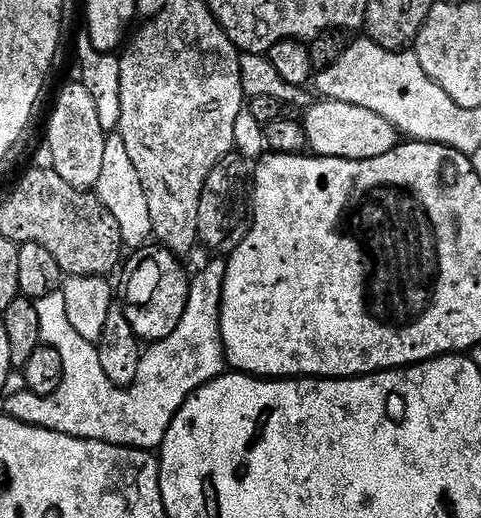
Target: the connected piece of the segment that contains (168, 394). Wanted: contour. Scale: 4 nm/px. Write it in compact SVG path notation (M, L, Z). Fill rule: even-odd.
M213 259L189 280L187 309L179 329L171 337L149 343L141 356L141 374L130 387L117 387L99 365L96 343L87 341L67 321L67 301L60 290L36 300L39 333L44 346L53 347L63 357L63 385L53 395L28 401L28 422L71 435L75 439L94 439L116 447L135 447L139 451L160 448L163 437L179 409L200 387L217 379L226 370L225 346L221 340L221 302L226 260Z

